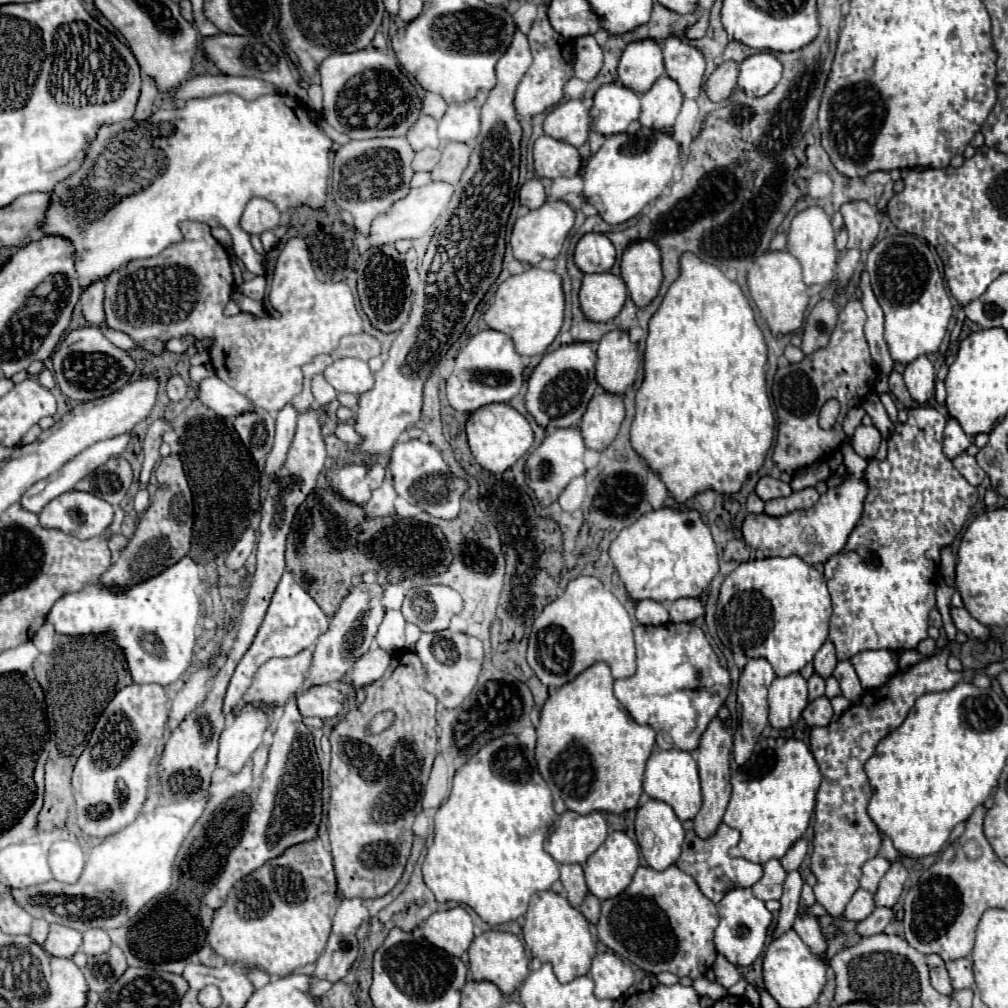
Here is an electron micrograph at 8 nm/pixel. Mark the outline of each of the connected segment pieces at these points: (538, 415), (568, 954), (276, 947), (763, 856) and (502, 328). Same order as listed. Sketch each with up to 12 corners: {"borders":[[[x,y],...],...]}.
{"borders":[[[546,352],[526,410],[542,428],[578,426],[596,390],[596,352]],[[536,892],[524,940],[560,982],[596,954],[588,920],[566,896]],[[320,838],[236,882],[208,942],[292,974],[322,954],[340,896]],[[760,738],[730,782],[740,856],[782,858],[822,774],[806,742]],[[530,268],[484,312],[522,356],[544,354],[564,320],[562,278]]]}

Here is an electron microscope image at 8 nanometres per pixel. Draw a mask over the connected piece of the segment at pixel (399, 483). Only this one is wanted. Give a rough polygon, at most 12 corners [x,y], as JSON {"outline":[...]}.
{"outline":[[398,440],[388,470],[402,498],[456,518],[468,484],[432,444]]}

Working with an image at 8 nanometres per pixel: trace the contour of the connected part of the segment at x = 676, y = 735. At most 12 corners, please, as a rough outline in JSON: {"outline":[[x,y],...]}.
{"outline":[[634,628],[614,682],[662,750],[696,750],[730,692],[702,628]]}

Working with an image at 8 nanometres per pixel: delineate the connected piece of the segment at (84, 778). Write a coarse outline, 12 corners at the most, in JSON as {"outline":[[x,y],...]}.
{"outline":[[166,692],[110,700],[72,774],[84,834],[138,818]]}

